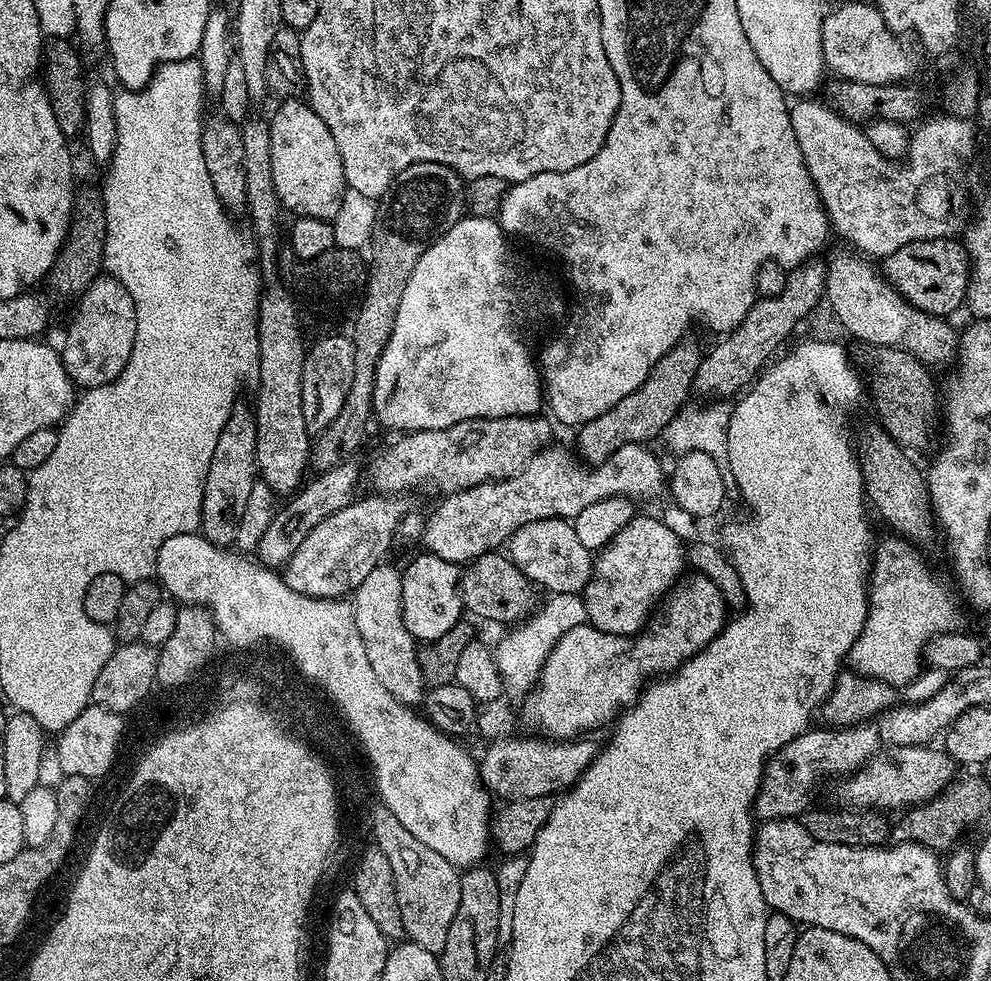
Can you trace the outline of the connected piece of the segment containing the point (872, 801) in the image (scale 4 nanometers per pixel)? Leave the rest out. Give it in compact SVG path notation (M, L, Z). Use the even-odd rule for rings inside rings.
M905 744L884 746L873 752L872 757L865 764L860 765L855 772L843 777L844 781L840 784L840 796L844 799L843 803L845 805L853 808L871 808L873 810L898 808L897 810L907 810L913 805L926 803L939 795L954 777L952 768L954 769L952 757L936 746L925 746L922 744L915 744L914 746L906 746Z

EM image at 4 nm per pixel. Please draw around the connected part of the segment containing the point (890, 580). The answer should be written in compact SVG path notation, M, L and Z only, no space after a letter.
M904 538L884 540L875 545L868 573L868 613L866 622L858 634L852 649L848 651L846 664L859 676L880 680L888 685L908 684L920 672L920 664L925 659L925 648L936 635L953 631L956 620L956 604L940 580L932 577L924 560L911 548Z

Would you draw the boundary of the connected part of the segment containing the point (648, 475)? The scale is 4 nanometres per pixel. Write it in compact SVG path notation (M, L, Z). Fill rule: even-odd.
M627 444L622 446L611 458L610 462L605 462L599 466L589 466L587 463L581 461L579 455L567 452L564 448L556 448L557 446L549 446L543 448L534 459L529 462L528 467L517 472L515 476L509 476L507 480L489 480L486 484L479 484L473 488L467 488L461 492L449 492L443 497L444 500L432 513L427 514L426 519L423 521L422 541L431 555L442 558L451 564L458 564L461 566L467 565L469 562L476 560L480 556L484 556L490 551L499 549L501 546L507 545L509 537L513 535L523 524L529 524L534 520L550 520L553 518L574 518L578 514L582 514L582 510L586 510L586 506L590 506L590 502L598 502L607 496L620 496L623 494L625 497L632 498L636 496L656 496L661 491L662 493L666 488L666 472L660 469L660 464L651 456L647 451L649 450L643 444Z

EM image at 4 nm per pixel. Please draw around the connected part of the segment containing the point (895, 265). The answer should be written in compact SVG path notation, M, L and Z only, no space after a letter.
M952 238L915 240L883 257L882 264L884 279L898 295L926 314L948 318L965 303L970 265L963 243L955 244Z

